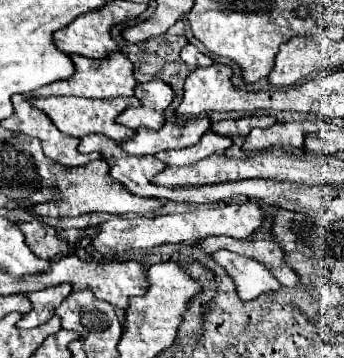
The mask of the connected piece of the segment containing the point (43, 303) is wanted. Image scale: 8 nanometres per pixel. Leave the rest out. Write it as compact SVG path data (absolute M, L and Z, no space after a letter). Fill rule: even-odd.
M61 282L55 288L31 292L29 300L33 302L33 310L27 312L23 320L17 322L17 326L25 330L25 328L35 328L35 326L45 324L53 316L55 308L69 296L69 292L71 292L71 282Z

